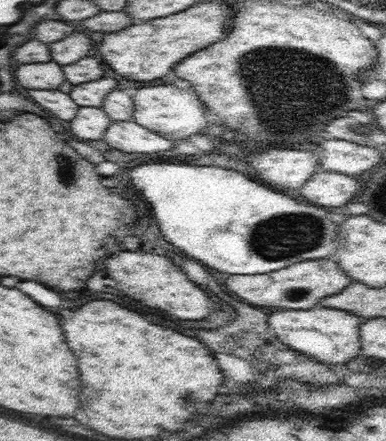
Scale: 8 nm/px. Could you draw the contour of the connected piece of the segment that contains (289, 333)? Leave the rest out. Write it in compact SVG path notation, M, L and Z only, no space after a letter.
M318 305L312 309L276 309L268 316L268 325L272 331L276 332L276 337L291 351L298 351L304 354L304 357L319 361L320 363L336 364L348 363L354 357L360 355L360 324L362 320L353 313L342 311L341 309L328 309Z

